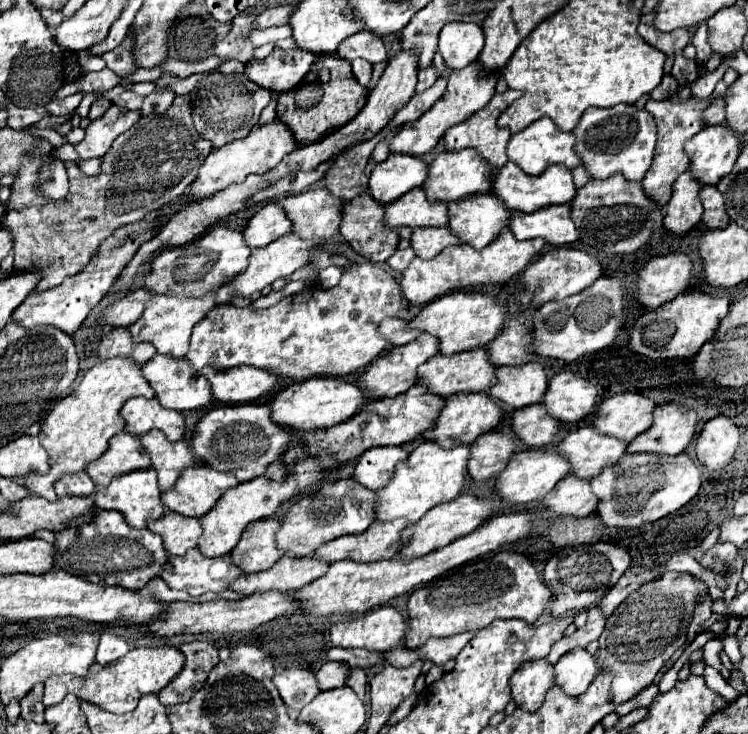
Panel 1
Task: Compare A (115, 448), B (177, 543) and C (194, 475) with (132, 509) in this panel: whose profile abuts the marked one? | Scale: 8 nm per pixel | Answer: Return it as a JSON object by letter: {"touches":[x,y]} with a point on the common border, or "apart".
{"A":{"touches":[121,474]},"B":{"touches":[155,518]},"C":{"touches":[161,501]}}

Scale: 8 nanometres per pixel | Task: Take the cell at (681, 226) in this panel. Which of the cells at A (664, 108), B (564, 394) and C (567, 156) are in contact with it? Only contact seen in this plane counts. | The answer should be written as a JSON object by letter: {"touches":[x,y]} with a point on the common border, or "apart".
{"A":{"touches":[673,184]},"B":"apart","C":"apart"}

